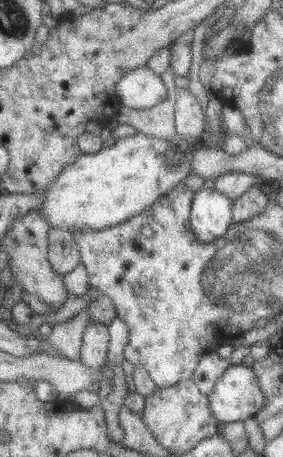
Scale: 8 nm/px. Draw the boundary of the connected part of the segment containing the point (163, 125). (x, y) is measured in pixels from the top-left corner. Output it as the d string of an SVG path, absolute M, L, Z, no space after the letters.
M170 65L165 68L163 73L160 73L165 92L167 92L167 97L163 99L163 102L157 103L148 111L129 111L121 105L116 110L115 120L119 124L129 125L135 128L135 132L153 137L153 139L161 139L161 141L175 139L173 104L175 104L177 89L173 75L174 71Z

